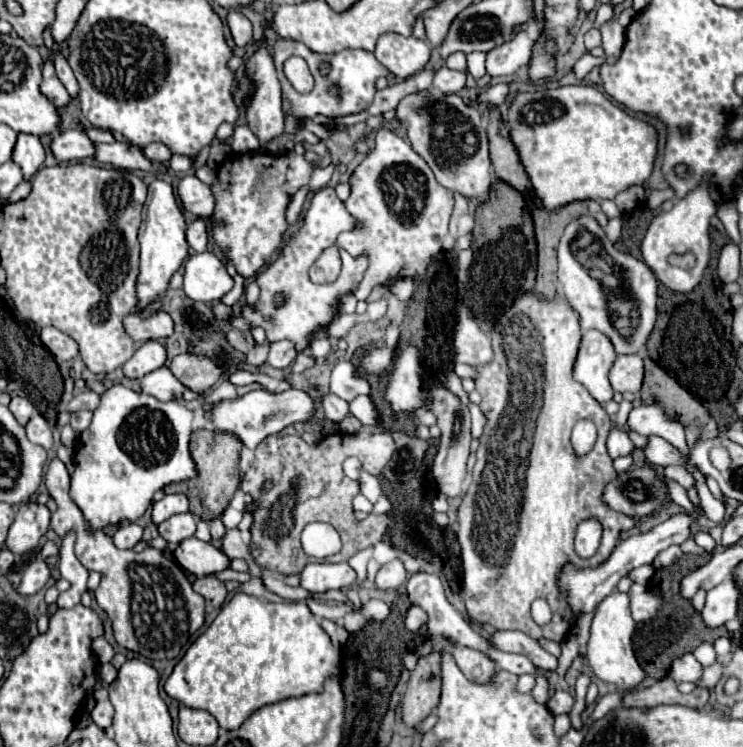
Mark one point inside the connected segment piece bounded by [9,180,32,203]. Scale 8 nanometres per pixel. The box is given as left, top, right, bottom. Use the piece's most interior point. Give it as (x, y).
(23, 189)

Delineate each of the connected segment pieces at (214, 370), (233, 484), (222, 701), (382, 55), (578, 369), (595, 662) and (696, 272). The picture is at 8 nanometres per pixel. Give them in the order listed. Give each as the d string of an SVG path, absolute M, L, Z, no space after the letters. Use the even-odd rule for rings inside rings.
M190 353L174 357L170 371L184 387L194 393L208 391L222 373L222 369L218 369L218 365L214 365L212 361L206 361L206 357L194 357Z
M196 429L190 439L190 453L194 457L194 463L198 465L198 477L194 477L194 481L168 485L168 487L164 487L164 491L166 493L184 493L190 499L190 513L194 513L206 521L210 521L212 517L218 517L240 485L240 471L238 471L240 449L242 449L240 445L242 445L242 441L232 433Z
M236 593L220 609L212 625L188 647L186 655L178 661L172 675L164 683L164 691L168 697L186 707L208 711L216 717L222 729L234 731L264 705L308 693L320 693L332 671L340 671L340 649L330 643L330 637L314 619L306 603L262 603L252 595Z
M386 33L378 39L374 55L392 75L406 79L426 67L430 59L430 47L418 37Z
M596 329L584 333L578 359L574 365L574 379L582 383L600 405L612 401L614 391L610 389L608 373L610 365L614 363L614 357L616 357L614 345L604 333Z
M616 591L604 597L596 609L594 609L594 619L590 625L590 639L588 639L588 665L594 671L594 675L606 683L612 683L624 691L636 687L638 683L644 681L646 673L636 661L634 649L632 649L632 633L636 629L636 623L630 615L630 597L628 593Z
M706 175L702 179L702 183L698 187L694 187L692 191L688 191L682 199L676 201L676 205L670 211L664 211L660 215L654 217L654 221L650 223L646 237L640 245L642 249L642 257L646 261L646 265L650 265L650 269L654 269L656 277L660 283L664 283L668 289L672 291L690 291L694 289L702 275L704 269L708 265L710 259L710 237L708 237L708 229L710 229L710 219L716 215L718 211L718 203L710 197L710 189L714 189L716 185L710 181L712 175ZM692 251L696 255L696 267L692 269L680 269L680 267L672 267L668 263L668 257L672 253L686 253Z

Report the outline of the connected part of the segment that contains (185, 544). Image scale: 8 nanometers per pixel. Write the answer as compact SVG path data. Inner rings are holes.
M196 537L182 541L178 549L174 551L174 557L180 563L180 567L184 567L188 573L198 575L198 577L220 573L230 567L230 559L220 547L200 541Z

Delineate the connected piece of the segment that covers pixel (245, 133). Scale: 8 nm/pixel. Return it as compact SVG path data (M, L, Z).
M238 125L232 135L232 151L250 153L250 151L258 151L258 149L260 149L260 141L256 139L256 135L246 125Z

